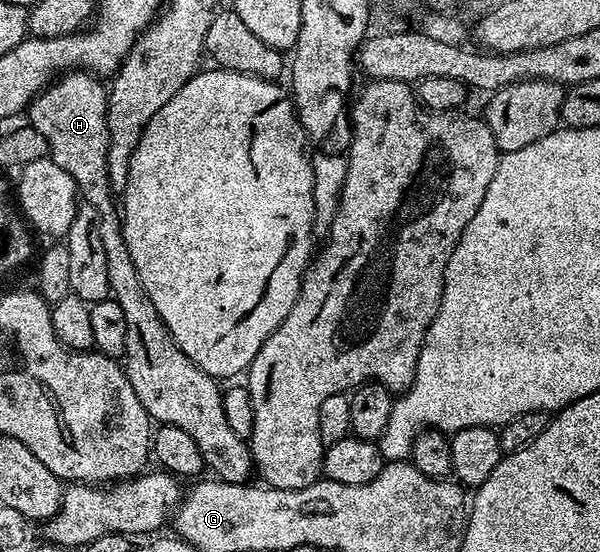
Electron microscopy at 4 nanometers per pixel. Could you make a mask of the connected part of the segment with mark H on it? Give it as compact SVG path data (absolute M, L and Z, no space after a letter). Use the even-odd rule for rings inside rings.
M70 70L58 75L53 83L49 84L29 103L27 109L28 123L43 138L47 138L49 156L75 182L80 199L86 204L95 206L97 217L101 225L99 235L103 241L103 254L107 254L107 278L111 278L111 299L119 302L127 321L127 346L123 357L123 367L127 378L131 382L131 390L143 402L143 410L147 410L150 421L158 425L170 424L179 426L186 434L191 434L195 446L199 446L199 452L203 454L206 469L216 479L226 480L232 484L246 483L254 475L253 455L249 449L246 437L235 434L231 426L227 426L227 414L223 414L223 388L214 377L209 376L175 342L175 338L167 330L167 326L159 318L159 310L155 310L155 302L143 290L143 282L139 282L139 270L135 270L135 262L131 262L131 254L125 245L125 235L121 229L123 223L119 204L115 199L115 193L109 184L107 174L107 146L109 145L109 131L107 130L107 106L109 105L109 93L106 85L100 84L98 77L88 70Z

